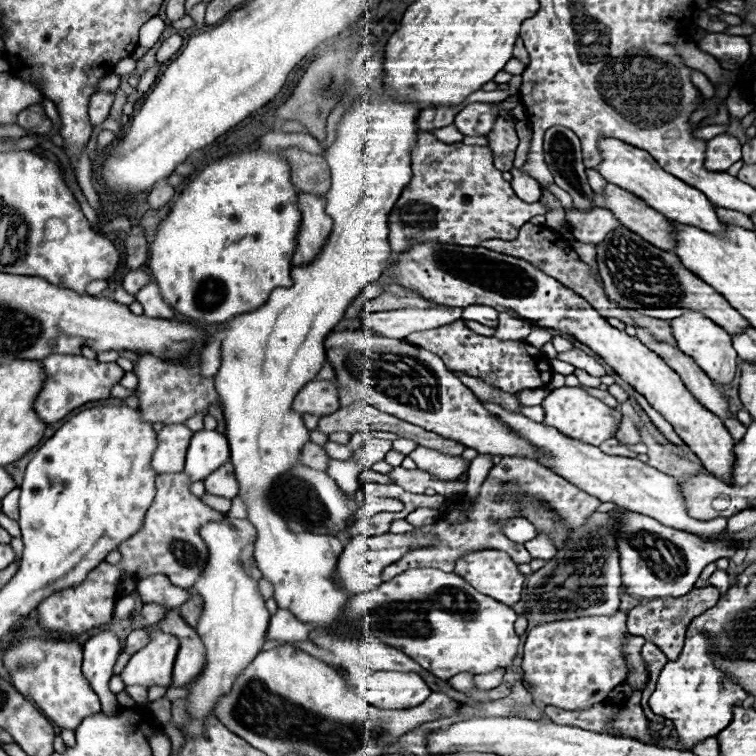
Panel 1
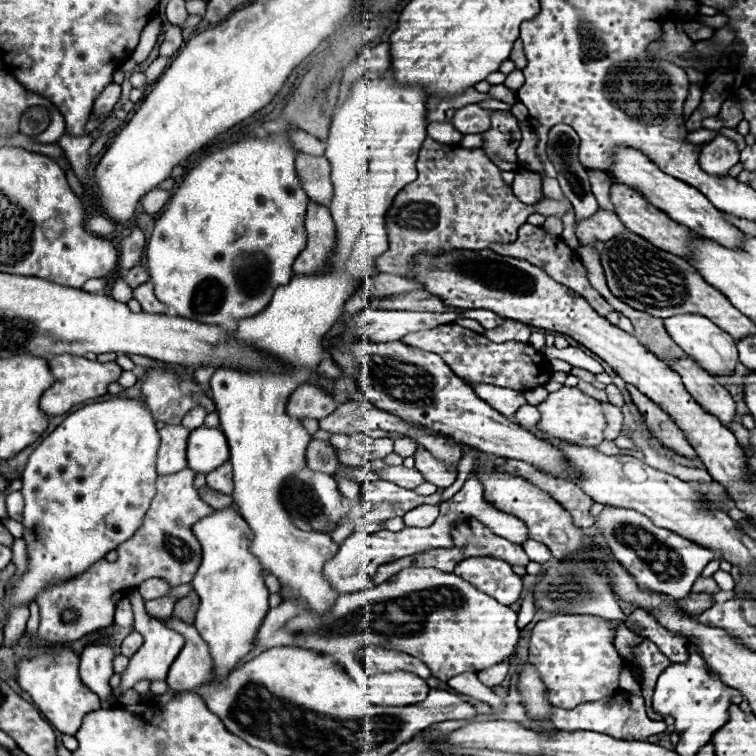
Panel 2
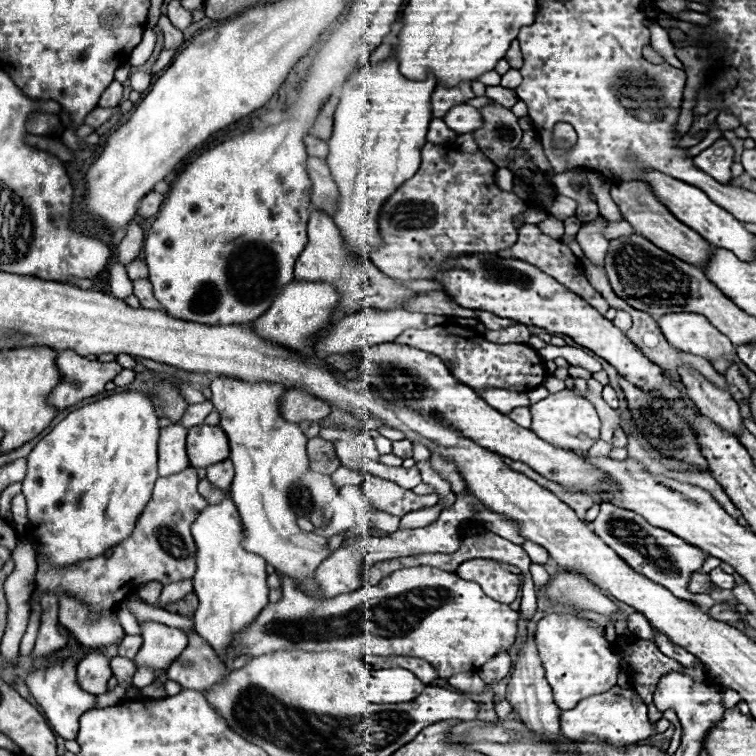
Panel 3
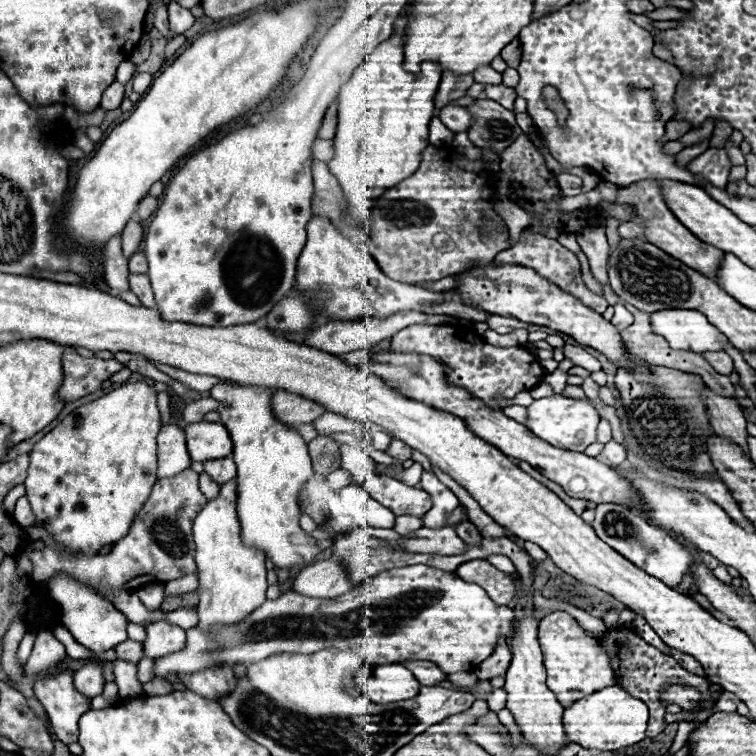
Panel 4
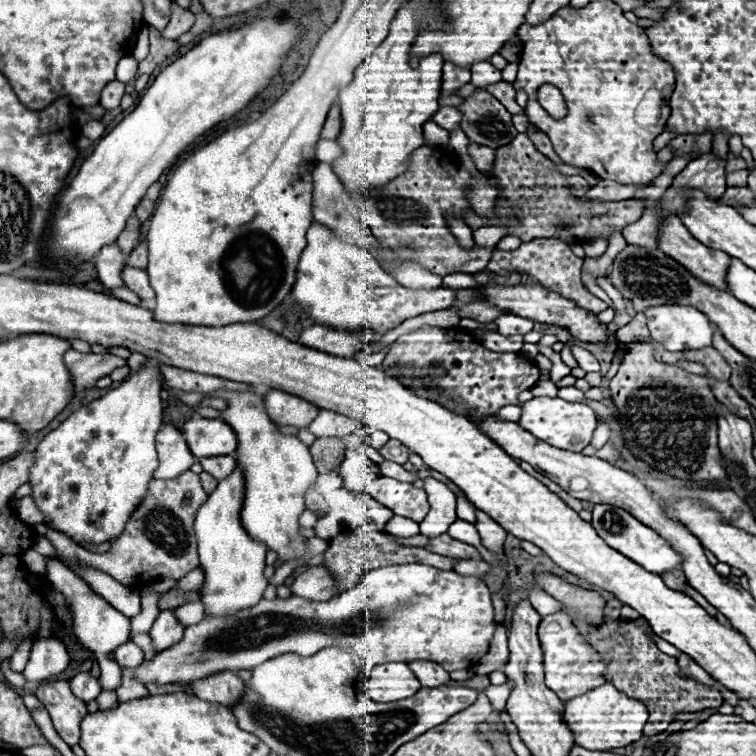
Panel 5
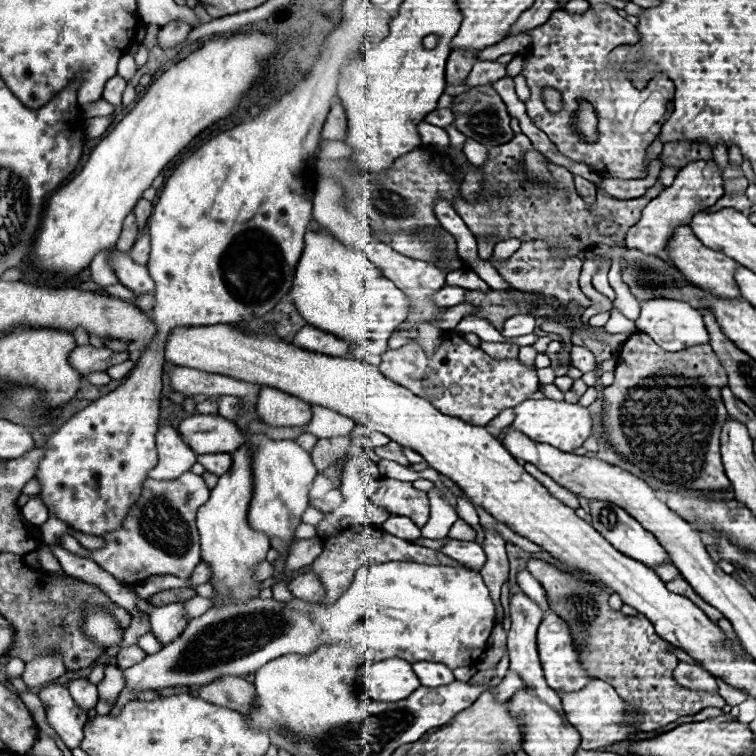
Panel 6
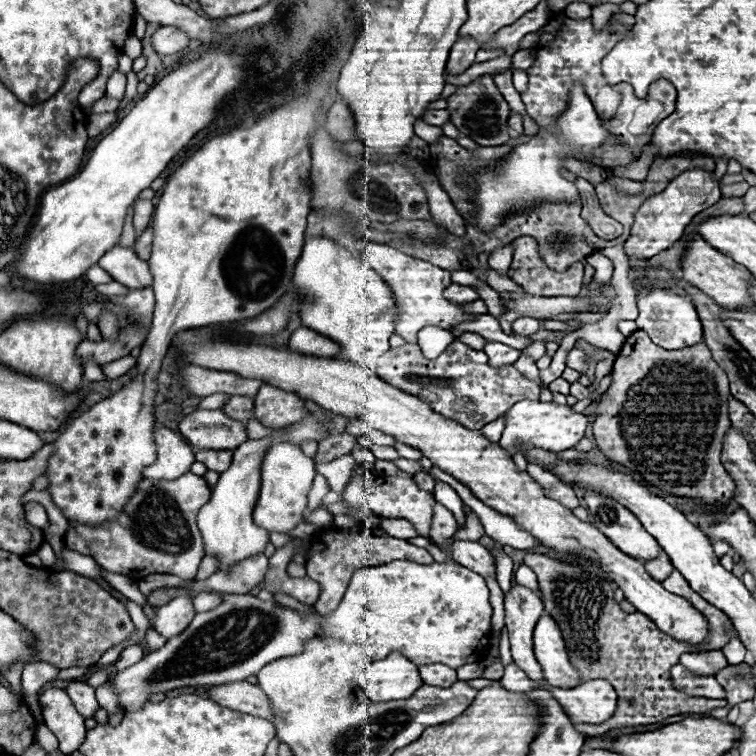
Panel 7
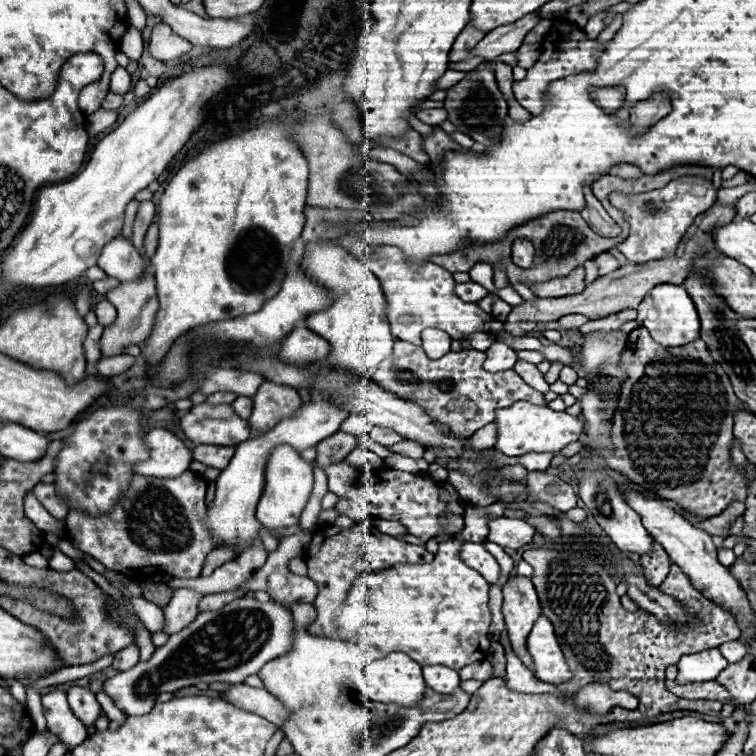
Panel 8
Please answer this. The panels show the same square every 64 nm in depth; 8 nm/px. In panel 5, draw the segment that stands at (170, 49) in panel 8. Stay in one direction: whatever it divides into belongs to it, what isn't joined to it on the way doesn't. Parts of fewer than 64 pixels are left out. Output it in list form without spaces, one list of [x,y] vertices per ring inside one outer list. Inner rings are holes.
[[[172,4],[172,16],[162,36],[168,40],[176,40],[178,36],[186,34],[192,28],[192,24],[194,24],[194,14],[186,8],[180,8],[178,4]]]

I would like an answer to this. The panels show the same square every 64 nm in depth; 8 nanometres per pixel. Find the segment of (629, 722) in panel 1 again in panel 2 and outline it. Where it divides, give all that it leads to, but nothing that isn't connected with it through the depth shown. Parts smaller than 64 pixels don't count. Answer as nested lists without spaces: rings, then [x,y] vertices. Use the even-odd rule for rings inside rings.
[[[624,667],[622,669],[619,676],[619,685],[621,689],[626,689],[626,691],[632,693],[633,695],[641,696],[640,685],[634,680],[628,667]]]

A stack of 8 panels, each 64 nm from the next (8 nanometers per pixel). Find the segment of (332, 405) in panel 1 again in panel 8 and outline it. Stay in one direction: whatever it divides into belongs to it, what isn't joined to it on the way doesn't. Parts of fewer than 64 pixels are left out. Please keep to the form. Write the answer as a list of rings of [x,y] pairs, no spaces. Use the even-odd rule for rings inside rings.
[[[264,382],[254,396],[254,410],[248,422],[254,430],[264,434],[274,428],[282,418],[294,416],[300,406],[302,400],[296,390],[274,382]]]

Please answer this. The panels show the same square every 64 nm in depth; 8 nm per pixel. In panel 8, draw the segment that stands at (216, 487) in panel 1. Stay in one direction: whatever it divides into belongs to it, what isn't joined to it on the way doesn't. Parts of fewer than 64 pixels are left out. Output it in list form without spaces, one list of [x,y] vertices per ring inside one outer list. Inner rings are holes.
[[[200,444],[200,446],[194,448],[194,460],[202,462],[210,468],[218,468],[218,470],[224,470],[232,456],[234,456],[234,446],[206,446],[206,444]]]

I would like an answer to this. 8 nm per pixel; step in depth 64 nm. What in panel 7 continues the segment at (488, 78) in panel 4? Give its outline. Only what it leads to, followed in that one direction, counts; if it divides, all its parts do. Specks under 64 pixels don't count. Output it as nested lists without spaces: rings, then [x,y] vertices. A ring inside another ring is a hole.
[[[500,56],[488,62],[478,62],[474,66],[470,66],[464,74],[460,76],[446,76],[448,84],[458,84],[458,86],[468,86],[468,82],[472,82],[472,78],[478,78],[480,74],[502,74],[510,68],[510,56]]]

